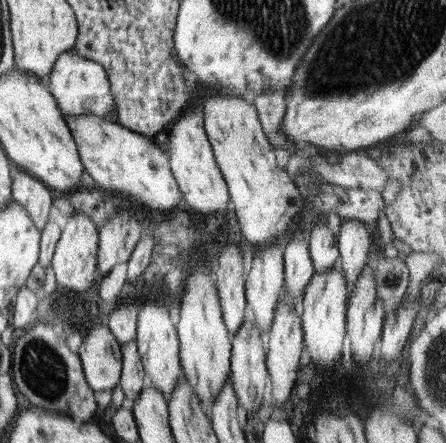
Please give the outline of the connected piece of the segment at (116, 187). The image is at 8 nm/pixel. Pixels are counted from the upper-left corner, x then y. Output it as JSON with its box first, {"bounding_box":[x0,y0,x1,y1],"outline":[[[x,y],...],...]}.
{"bounding_box":[64,114,183,214],"outline":[[[66,114],[64,119],[66,119],[66,124],[76,142],[82,165],[99,189],[124,194],[124,196],[128,196],[130,206],[136,204],[139,207],[142,204],[144,208],[152,210],[152,212],[168,214],[179,206],[183,200],[183,194],[172,175],[168,154],[161,150],[159,145],[154,144],[152,138],[132,132],[129,128],[114,122],[113,119],[102,118],[102,116],[94,114],[78,114],[78,116]]]}

